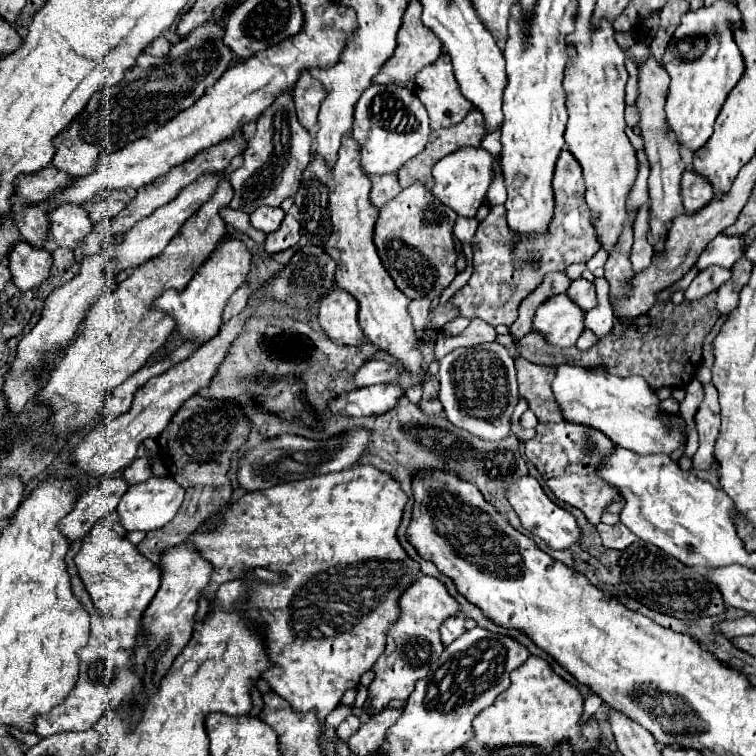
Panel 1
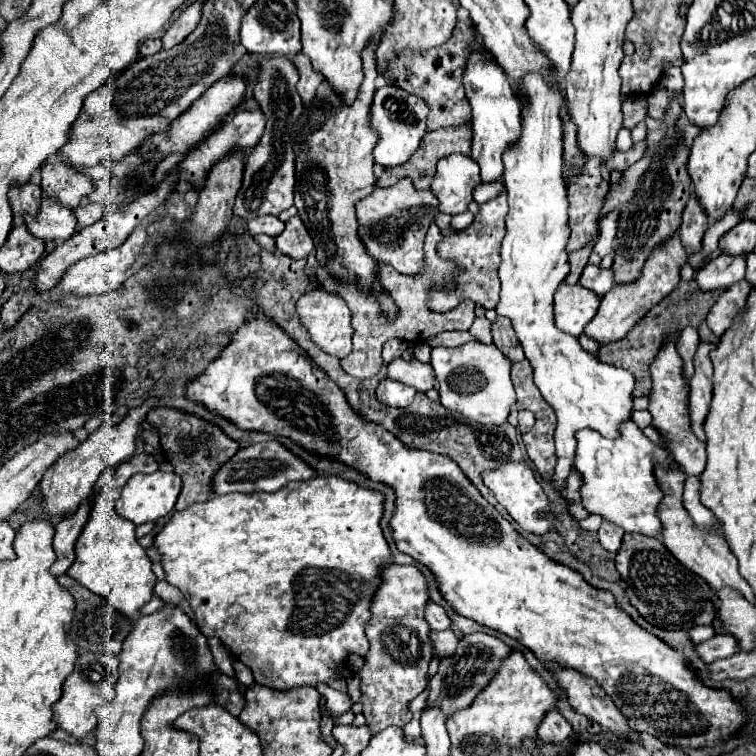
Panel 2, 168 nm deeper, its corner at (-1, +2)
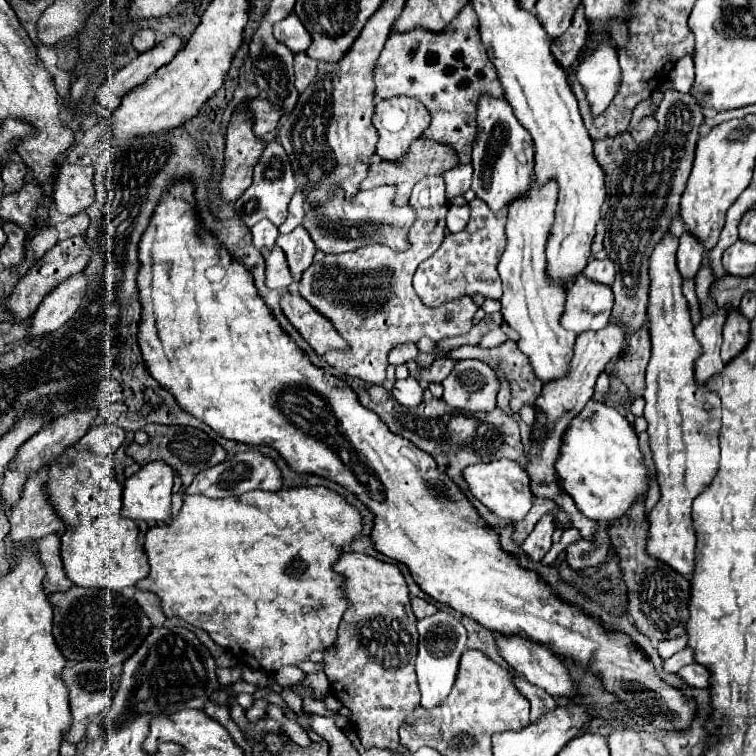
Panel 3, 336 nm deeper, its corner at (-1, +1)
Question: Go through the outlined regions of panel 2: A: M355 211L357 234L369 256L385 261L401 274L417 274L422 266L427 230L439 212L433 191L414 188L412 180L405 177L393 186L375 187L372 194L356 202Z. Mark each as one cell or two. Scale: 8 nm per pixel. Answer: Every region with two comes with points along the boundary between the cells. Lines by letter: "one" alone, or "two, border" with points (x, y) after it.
A: one

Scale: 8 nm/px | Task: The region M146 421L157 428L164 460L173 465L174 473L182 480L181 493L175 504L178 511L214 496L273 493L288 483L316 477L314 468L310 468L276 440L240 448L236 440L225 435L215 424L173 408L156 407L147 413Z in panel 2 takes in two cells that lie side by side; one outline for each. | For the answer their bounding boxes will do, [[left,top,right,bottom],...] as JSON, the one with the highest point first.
[[146,407,240,511],[211,440,316,496]]

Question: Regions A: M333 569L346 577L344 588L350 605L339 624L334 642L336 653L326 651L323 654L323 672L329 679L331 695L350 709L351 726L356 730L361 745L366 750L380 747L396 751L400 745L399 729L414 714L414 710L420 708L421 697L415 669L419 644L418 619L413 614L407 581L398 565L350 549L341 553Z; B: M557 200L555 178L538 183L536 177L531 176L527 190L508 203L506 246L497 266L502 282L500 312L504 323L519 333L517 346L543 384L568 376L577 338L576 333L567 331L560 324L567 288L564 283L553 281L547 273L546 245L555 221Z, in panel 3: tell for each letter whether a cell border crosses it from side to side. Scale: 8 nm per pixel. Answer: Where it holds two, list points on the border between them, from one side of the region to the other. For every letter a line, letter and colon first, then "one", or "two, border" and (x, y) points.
A: one
B: one

